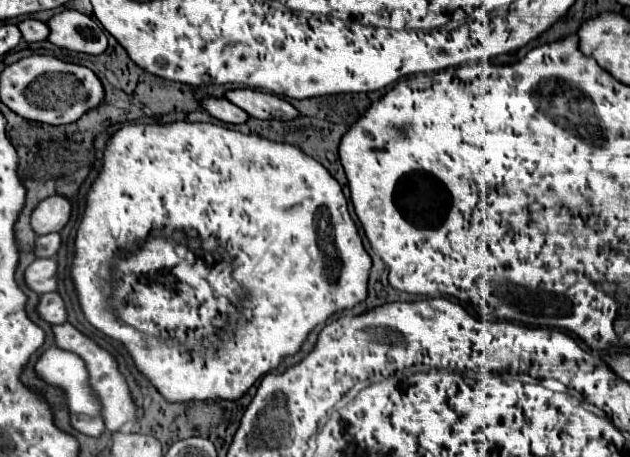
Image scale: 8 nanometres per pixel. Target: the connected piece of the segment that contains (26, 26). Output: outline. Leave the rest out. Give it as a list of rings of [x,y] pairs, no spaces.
[[[21,20],[17,24],[17,28],[21,30],[21,36],[25,42],[39,42],[39,40],[45,40],[47,34],[49,34],[49,28],[45,22],[39,22],[39,20]]]

